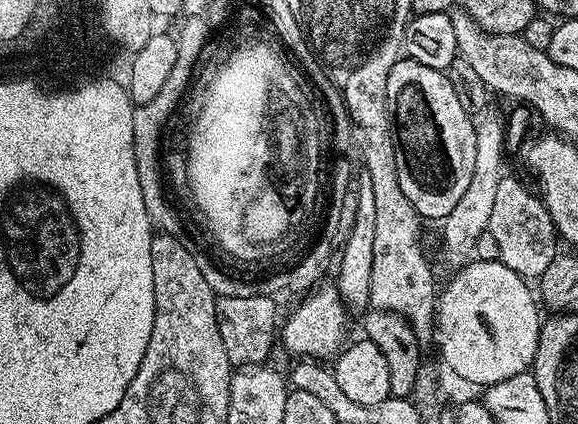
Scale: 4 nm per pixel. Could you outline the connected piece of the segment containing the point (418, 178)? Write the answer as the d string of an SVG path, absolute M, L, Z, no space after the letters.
M407 57L397 58L390 69L390 77L386 77L386 109L392 129L398 185L402 185L406 201L414 205L421 220L443 221L454 209L454 205L458 205L462 193L466 193L466 185L470 185L470 177L474 173L476 125L473 116L462 109L445 72L430 69L430 65L422 65Z

